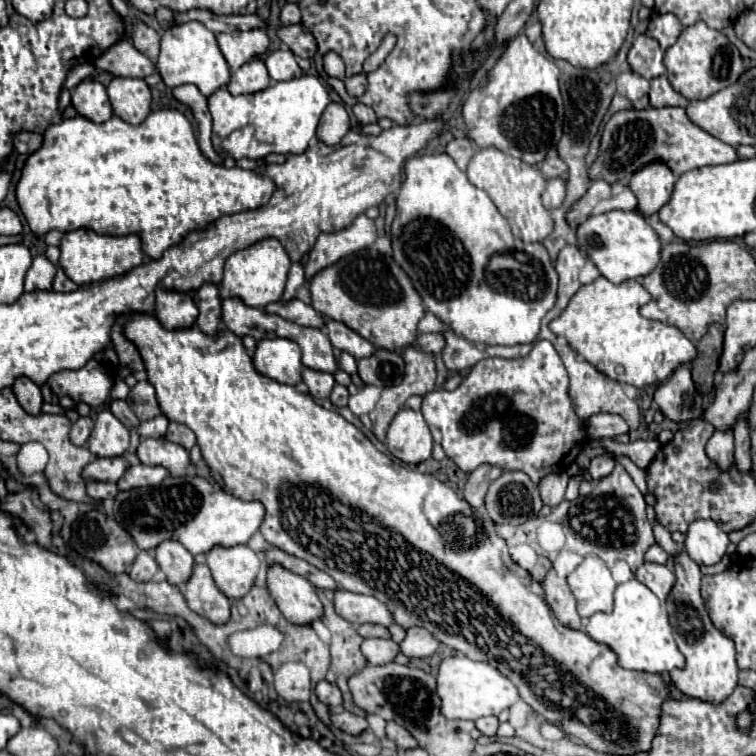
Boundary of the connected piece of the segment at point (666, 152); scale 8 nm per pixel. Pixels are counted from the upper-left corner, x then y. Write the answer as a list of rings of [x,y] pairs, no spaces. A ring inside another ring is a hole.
[[[650,107],[644,111],[630,109],[612,115],[612,119],[606,123],[600,143],[600,157],[590,167],[590,177],[602,177],[610,185],[616,181],[628,185],[632,173],[644,167],[644,163],[652,163],[652,159],[664,159],[664,163],[668,163],[676,175],[682,175],[704,165],[734,163],[740,159],[740,155],[732,145],[722,143],[720,139],[694,125],[682,107]]]

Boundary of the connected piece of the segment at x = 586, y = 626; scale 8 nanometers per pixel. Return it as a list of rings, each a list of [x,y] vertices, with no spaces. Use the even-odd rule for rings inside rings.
[[[616,559],[612,565],[608,566],[612,579],[616,583],[614,589],[614,611],[608,613],[594,613],[592,617],[580,617],[582,623],[581,631],[592,635],[592,639],[600,643],[608,643],[620,659],[620,665],[624,669],[634,669],[634,671],[648,671],[648,673],[666,673],[676,667],[684,667],[684,655],[678,651],[676,641],[672,637],[672,627],[668,623],[668,613],[664,611],[660,599],[644,585],[640,583],[631,571],[630,566],[624,559]]]

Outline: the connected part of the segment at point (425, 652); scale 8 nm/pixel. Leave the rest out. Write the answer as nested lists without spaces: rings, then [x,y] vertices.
[[[424,627],[408,629],[404,641],[400,643],[400,651],[406,657],[430,657],[438,647],[440,643],[436,643],[436,639],[432,639],[432,635]]]

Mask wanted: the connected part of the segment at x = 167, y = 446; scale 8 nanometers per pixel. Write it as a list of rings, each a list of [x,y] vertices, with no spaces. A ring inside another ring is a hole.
[[[164,437],[140,441],[138,459],[144,465],[160,465],[176,477],[186,475],[186,469],[190,465],[190,453],[182,445],[176,445]]]

